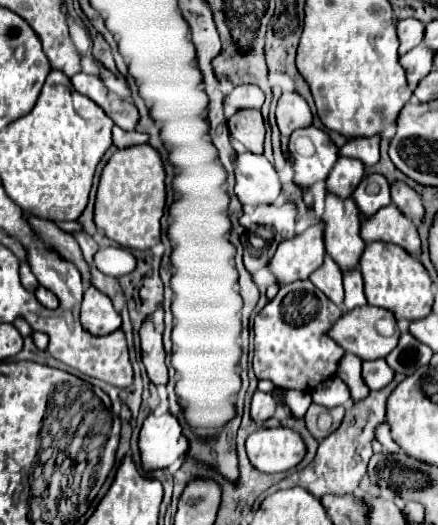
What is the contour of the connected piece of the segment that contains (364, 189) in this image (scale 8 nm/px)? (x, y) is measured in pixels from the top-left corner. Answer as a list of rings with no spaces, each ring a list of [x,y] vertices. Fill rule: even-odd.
[[[369,174],[369,176],[365,176],[359,182],[359,186],[355,188],[353,198],[357,200],[357,206],[359,206],[361,214],[365,214],[365,216],[375,214],[379,208],[391,204],[387,178],[381,176],[381,174]]]

